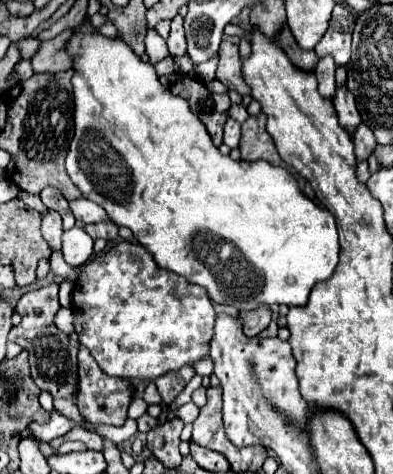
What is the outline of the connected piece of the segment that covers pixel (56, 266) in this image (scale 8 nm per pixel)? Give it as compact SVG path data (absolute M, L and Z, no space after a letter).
M53 251L53 255L51 255L51 271L53 271L53 275L57 275L57 277L61 277L61 279L77 281L77 277L79 277L79 273L81 273L81 267L79 267L79 269L67 267L61 251Z

